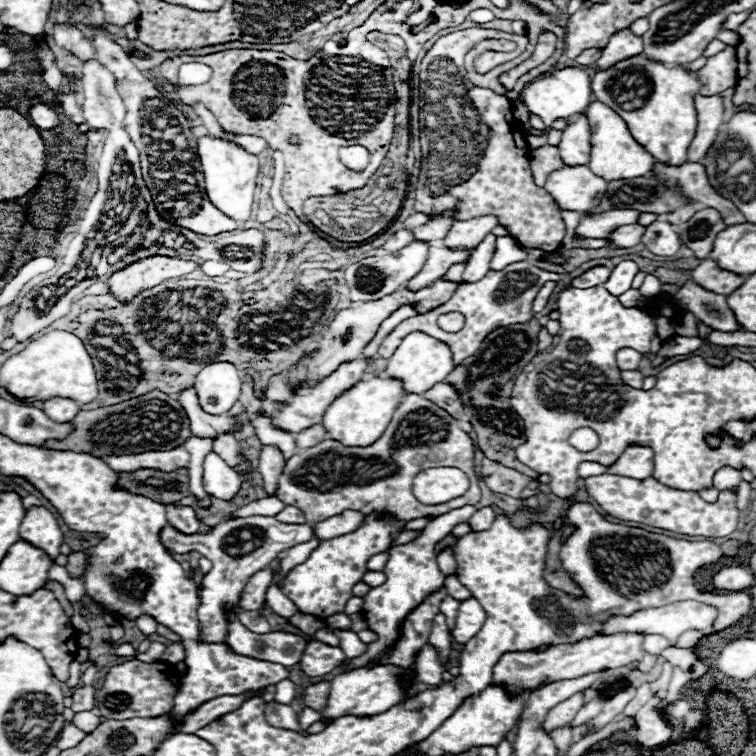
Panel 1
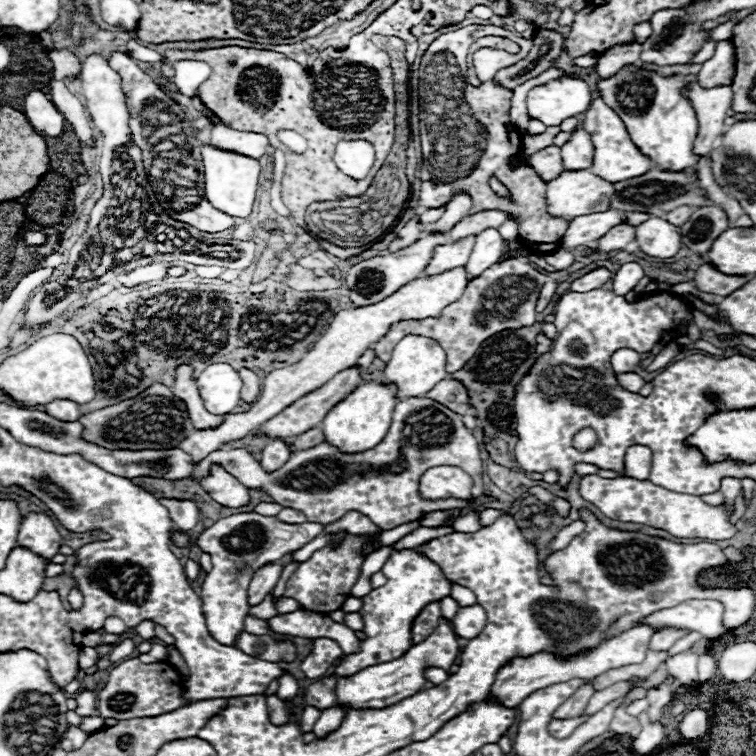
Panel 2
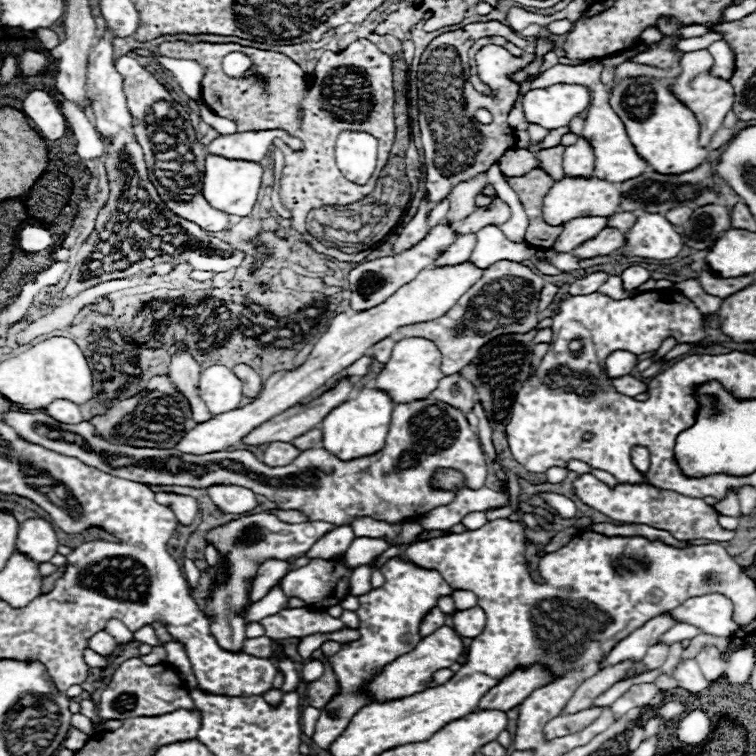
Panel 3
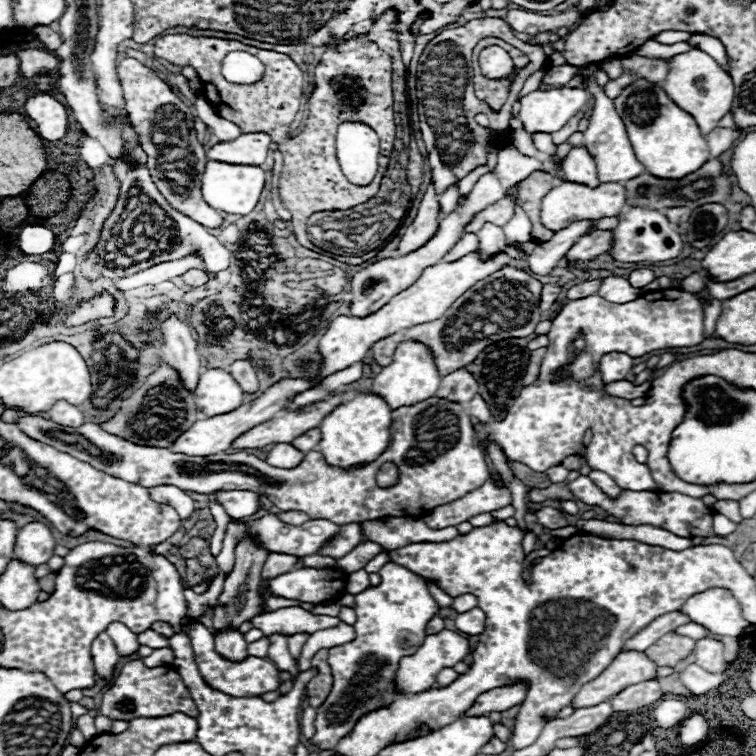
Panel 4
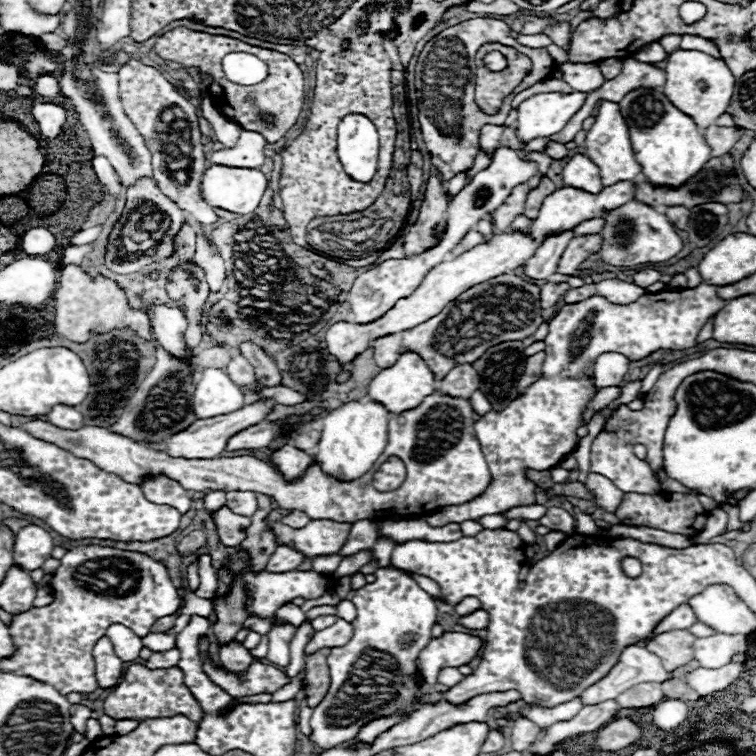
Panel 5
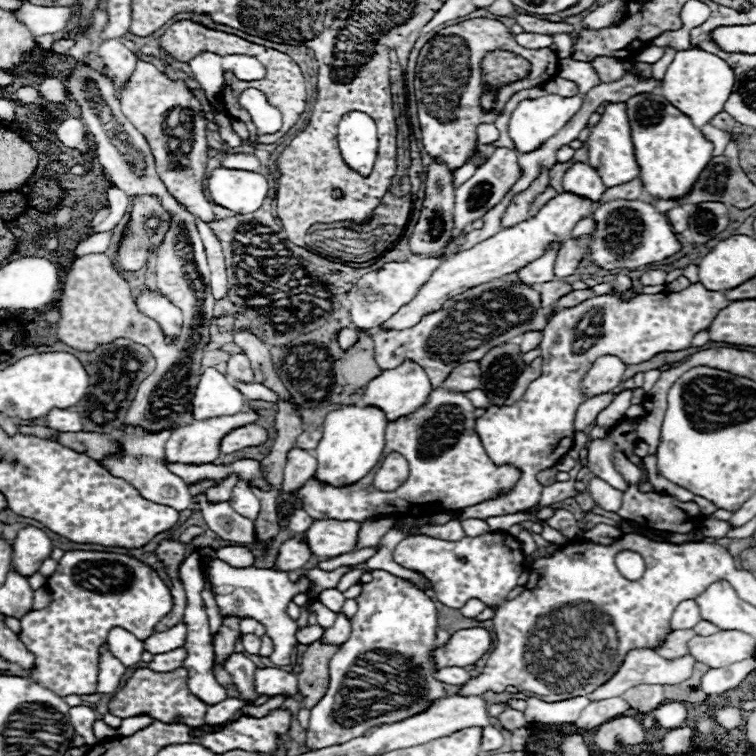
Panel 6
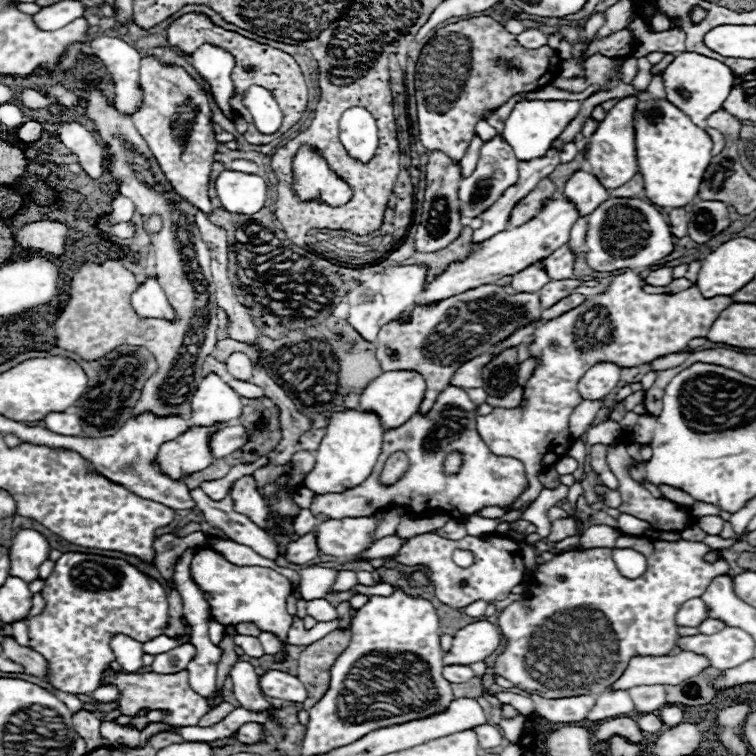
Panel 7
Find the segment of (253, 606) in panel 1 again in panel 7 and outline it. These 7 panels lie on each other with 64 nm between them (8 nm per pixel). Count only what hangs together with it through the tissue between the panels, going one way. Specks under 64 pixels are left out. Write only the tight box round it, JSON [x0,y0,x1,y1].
[284,532,320,566]

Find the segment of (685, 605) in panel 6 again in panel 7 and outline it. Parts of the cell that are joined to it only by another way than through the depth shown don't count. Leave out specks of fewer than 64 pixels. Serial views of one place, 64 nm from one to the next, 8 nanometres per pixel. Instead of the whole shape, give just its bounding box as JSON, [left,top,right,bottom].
[676,598,706,626]

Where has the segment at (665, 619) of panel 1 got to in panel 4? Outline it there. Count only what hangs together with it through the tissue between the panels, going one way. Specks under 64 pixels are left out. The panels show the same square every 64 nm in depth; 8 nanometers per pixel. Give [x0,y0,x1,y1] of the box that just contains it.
[680,588,750,636]

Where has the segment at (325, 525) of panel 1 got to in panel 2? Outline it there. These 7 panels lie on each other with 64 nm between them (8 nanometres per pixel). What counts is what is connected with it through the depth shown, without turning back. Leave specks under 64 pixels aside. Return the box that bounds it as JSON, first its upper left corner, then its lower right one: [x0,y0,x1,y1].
[324,512,380,534]

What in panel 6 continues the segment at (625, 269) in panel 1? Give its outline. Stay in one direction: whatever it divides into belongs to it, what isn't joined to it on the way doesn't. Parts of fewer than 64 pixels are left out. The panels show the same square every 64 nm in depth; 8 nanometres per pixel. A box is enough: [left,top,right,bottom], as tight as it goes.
[640,270,666,286]

